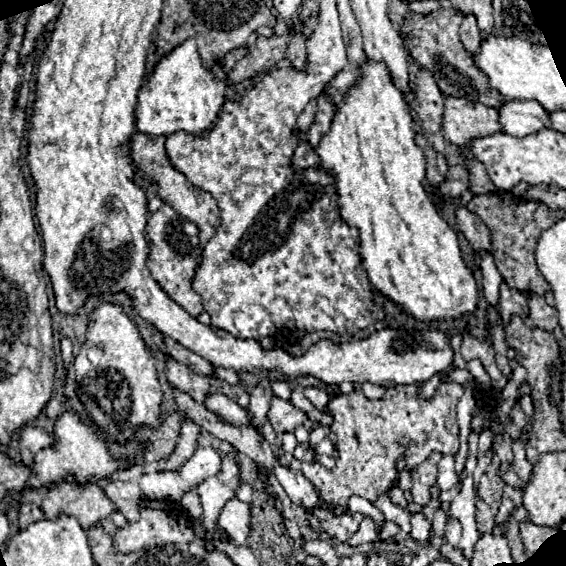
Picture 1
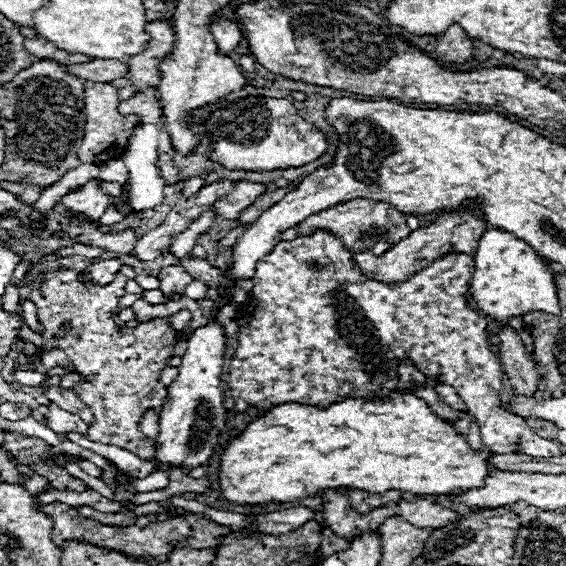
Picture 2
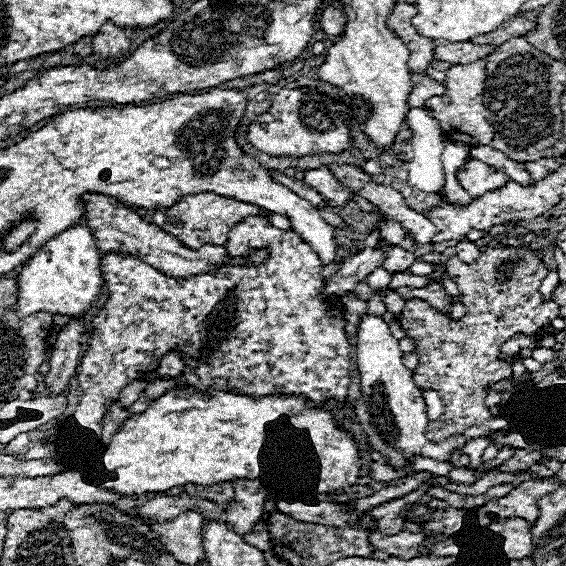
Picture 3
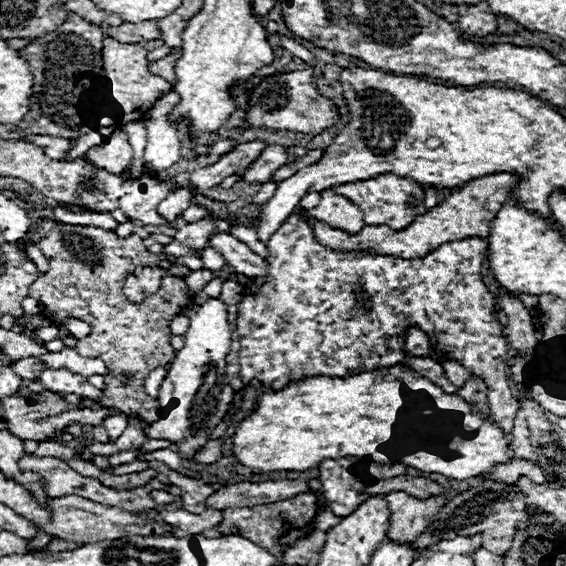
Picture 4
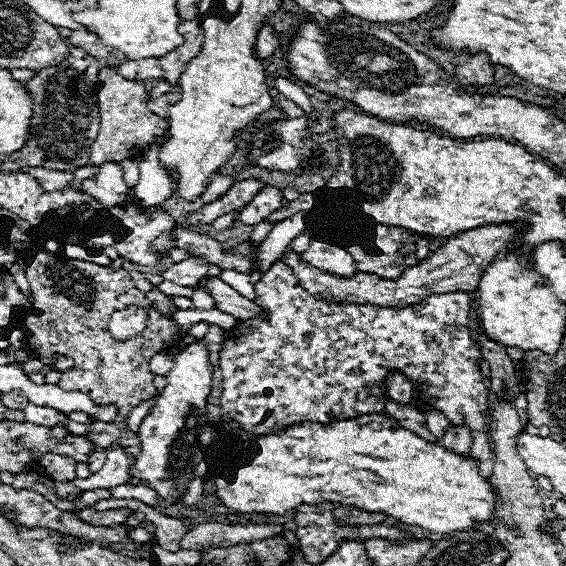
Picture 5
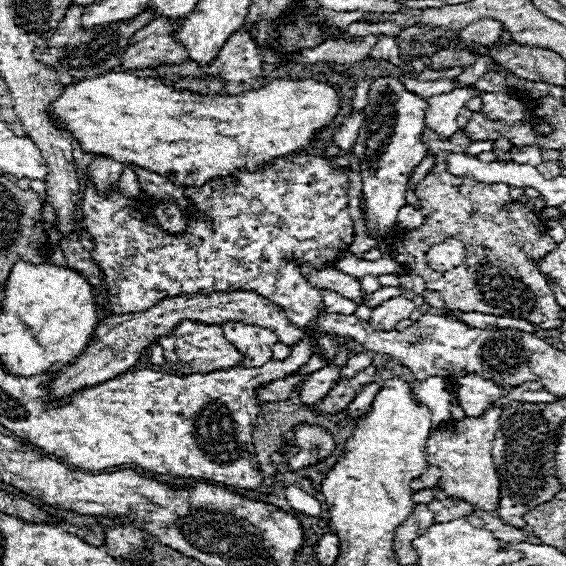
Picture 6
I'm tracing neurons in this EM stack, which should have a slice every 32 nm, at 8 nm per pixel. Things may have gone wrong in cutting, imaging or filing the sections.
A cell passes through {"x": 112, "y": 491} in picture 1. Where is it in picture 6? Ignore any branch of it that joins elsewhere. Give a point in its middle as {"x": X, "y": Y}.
{"x": 429, "y": 478}

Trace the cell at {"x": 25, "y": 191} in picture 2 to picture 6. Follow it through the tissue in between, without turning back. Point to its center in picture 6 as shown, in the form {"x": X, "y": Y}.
{"x": 528, "y": 391}

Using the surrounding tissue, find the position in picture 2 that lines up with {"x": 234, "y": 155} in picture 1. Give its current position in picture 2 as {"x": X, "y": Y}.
{"x": 434, "y": 315}

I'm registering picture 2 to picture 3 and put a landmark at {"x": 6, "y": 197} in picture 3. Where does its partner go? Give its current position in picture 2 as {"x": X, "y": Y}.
{"x": 565, "y": 194}

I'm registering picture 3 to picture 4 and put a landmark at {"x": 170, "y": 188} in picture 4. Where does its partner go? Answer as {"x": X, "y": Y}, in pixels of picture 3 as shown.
{"x": 419, "y": 208}

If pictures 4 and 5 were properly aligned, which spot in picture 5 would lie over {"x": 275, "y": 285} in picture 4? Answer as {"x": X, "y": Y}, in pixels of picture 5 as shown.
{"x": 261, "y": 328}

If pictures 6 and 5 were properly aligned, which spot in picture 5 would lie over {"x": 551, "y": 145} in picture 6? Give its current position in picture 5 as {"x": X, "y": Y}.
{"x": 13, "y": 424}

